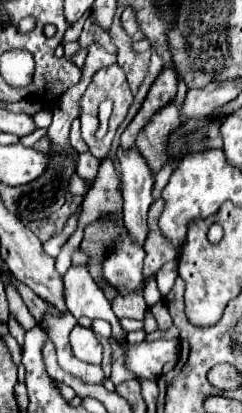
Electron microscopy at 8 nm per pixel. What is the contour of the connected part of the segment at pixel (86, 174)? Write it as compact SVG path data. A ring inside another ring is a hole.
M85 152L79 156L79 164L77 164L77 174L87 182L87 184L93 184L95 176L97 176L97 170L99 170L99 164L101 160L95 158L93 154Z

